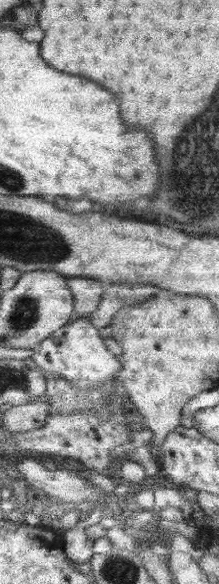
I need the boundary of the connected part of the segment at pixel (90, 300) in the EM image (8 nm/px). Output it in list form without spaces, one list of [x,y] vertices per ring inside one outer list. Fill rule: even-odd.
[[[66,277],[69,281],[70,289],[74,295],[75,311],[82,318],[88,319],[101,301],[105,288],[104,283],[100,285],[98,280],[81,277]]]

